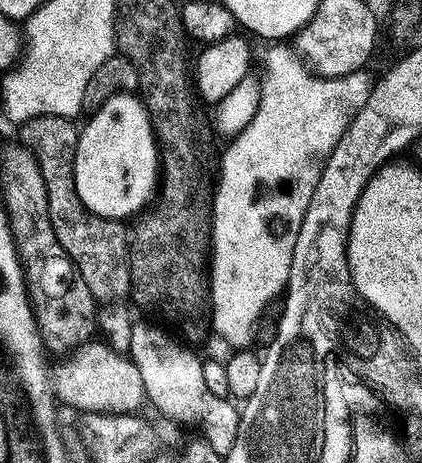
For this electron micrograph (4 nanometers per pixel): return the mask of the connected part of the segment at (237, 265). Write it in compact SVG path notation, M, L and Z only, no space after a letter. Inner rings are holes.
M271 44L266 53L266 78L261 78L260 92L258 94L258 110L248 127L239 130L233 138L234 141L226 150L220 153L220 174L216 179L214 192L214 220L212 222L212 260L210 262L210 304L212 306L212 329L215 334L222 336L227 346L234 347L236 331L241 327L247 331L253 330L259 324L256 315L264 315L258 305L268 305L273 302L274 296L281 296L289 283L289 272L292 271L293 251L296 248L296 239L300 234L301 224L304 223L305 212L308 211L309 201L312 199L314 188L322 177L322 168L326 159L337 145L337 141L345 133L352 117L357 114L368 100L372 88L372 77L366 71L349 73L347 77L331 77L329 79L315 75L306 63L298 56L293 48L288 49L287 44Z

